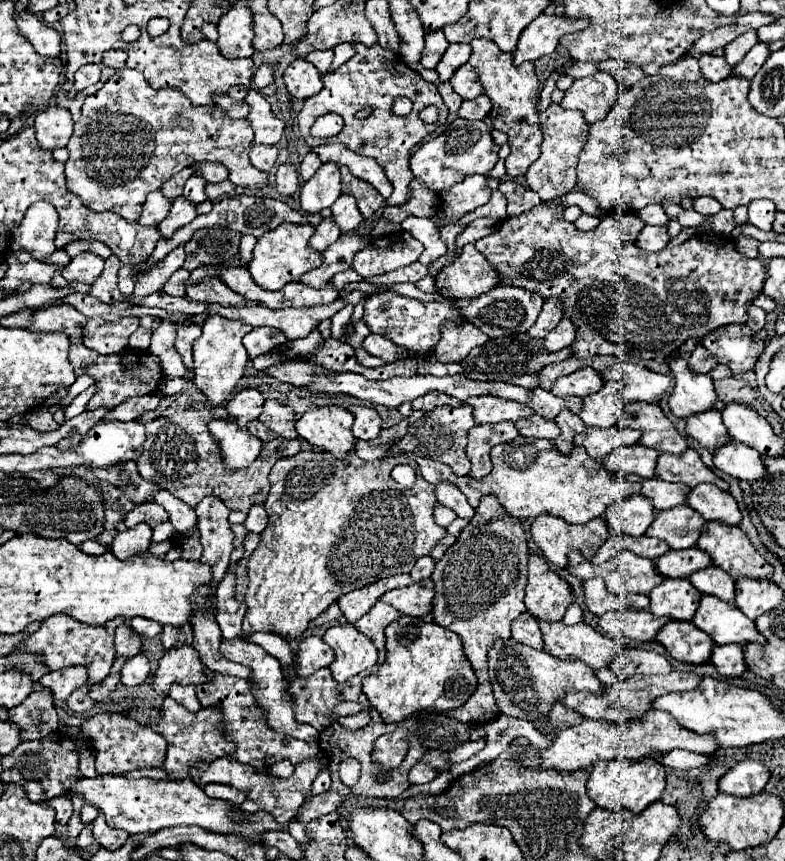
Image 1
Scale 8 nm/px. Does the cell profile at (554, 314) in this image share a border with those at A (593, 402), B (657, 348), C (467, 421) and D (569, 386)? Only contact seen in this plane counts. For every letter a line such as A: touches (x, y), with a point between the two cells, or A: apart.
A: apart
B: touches (560, 300)
C: apart
D: apart

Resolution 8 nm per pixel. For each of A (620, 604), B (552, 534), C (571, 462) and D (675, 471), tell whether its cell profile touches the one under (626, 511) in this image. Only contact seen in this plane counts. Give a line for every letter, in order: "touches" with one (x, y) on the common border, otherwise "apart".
A: apart
B: touches (606, 523)
C: touches (619, 500)
D: apart

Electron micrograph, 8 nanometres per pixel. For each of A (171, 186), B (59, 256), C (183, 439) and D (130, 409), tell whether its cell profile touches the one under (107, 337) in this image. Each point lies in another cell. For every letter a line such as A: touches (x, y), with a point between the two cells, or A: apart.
A: apart
B: apart
C: apart
D: apart

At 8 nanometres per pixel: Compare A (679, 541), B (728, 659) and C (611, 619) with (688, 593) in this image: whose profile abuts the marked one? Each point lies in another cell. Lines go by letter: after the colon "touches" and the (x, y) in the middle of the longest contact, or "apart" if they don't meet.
A: apart
B: apart
C: touches (659, 616)

